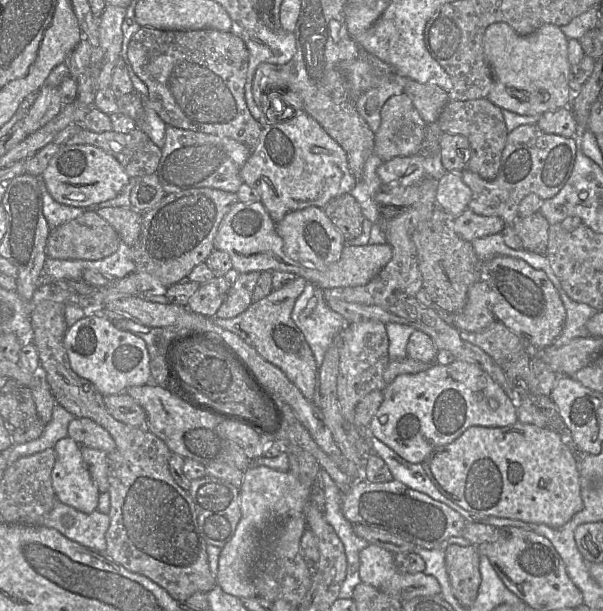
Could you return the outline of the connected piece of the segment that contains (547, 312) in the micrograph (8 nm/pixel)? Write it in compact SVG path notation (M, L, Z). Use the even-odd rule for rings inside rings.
M499 255L481 262L479 281L487 282L490 287L491 309L496 320L518 335L526 347L532 350L544 350L554 344L564 327L566 309L559 292L544 271L533 268L522 259Z

